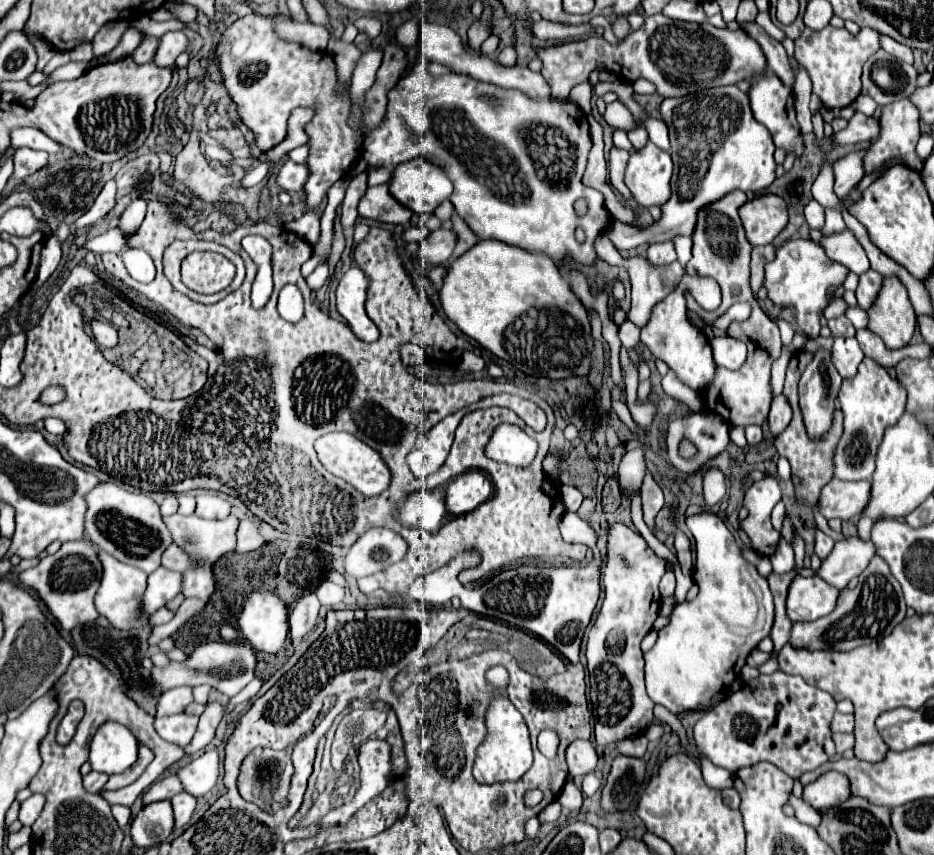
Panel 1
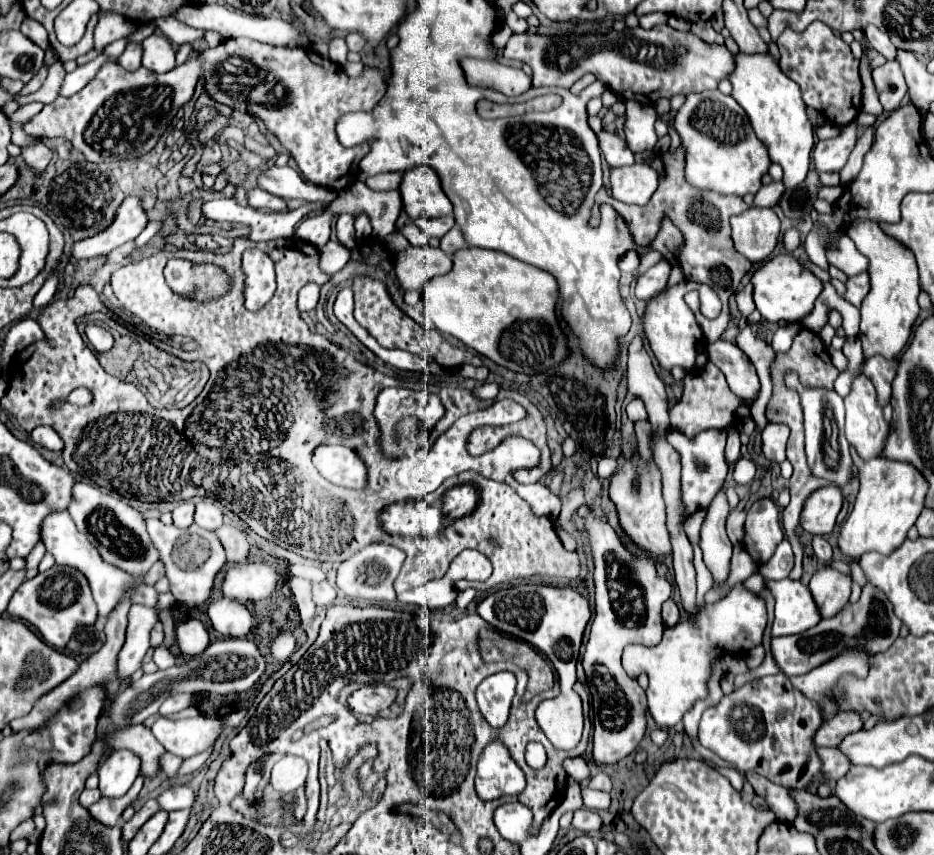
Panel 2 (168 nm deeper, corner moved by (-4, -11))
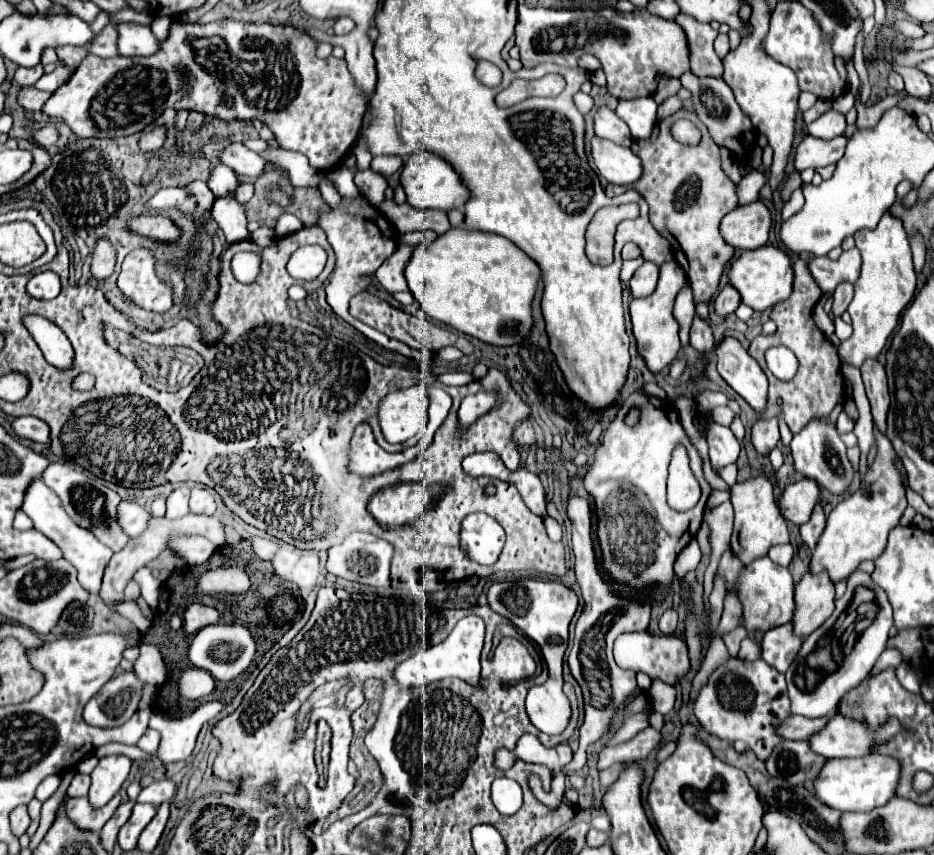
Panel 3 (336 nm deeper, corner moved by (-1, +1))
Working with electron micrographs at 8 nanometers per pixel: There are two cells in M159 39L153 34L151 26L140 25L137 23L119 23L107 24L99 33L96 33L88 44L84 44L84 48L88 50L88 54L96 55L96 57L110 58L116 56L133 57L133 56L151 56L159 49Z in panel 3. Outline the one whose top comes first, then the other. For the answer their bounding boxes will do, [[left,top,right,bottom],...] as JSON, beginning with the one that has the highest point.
[[116,23,159,56],[84,24,118,58]]

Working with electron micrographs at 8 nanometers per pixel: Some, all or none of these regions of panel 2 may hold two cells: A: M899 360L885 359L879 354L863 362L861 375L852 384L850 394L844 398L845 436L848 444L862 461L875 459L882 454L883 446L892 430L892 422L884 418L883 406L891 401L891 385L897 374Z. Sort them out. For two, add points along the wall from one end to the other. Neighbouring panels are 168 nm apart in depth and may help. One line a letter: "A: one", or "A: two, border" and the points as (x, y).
A: two, border (861, 374), (863, 373), (873, 385), (878, 403), (882, 406)

